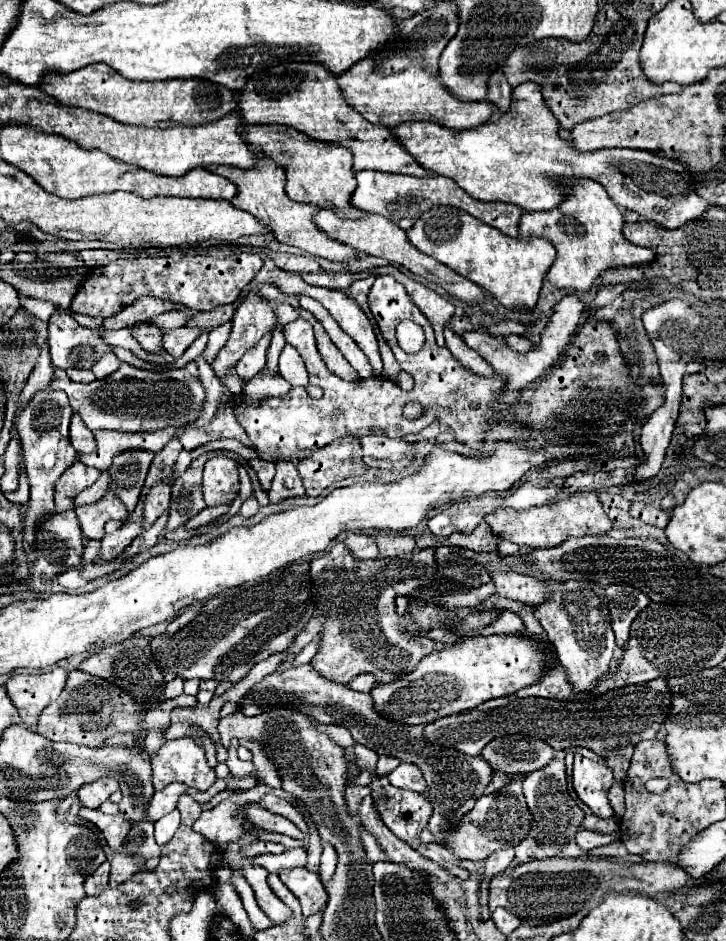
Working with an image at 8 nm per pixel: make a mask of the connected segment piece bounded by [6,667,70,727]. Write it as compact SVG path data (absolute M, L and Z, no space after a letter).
M56 667L48 673L14 675L6 683L6 691L16 705L24 725L36 727L44 707L52 703L64 689L68 673L70 671L66 667Z

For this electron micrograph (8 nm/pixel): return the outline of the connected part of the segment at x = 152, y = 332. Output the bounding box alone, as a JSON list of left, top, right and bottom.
[132,325,162,353]

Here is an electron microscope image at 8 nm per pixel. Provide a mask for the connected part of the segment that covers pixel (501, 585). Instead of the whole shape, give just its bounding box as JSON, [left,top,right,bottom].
[492,571,548,607]

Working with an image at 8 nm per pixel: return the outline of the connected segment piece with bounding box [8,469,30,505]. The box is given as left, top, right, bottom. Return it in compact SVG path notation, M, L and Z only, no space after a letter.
M20 469L20 477L20 487L14 493L8 493L8 499L16 505L26 505L30 497L30 486L24 469Z

